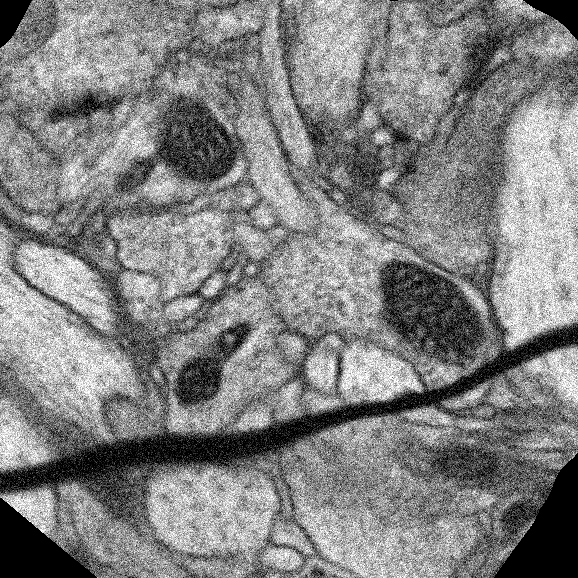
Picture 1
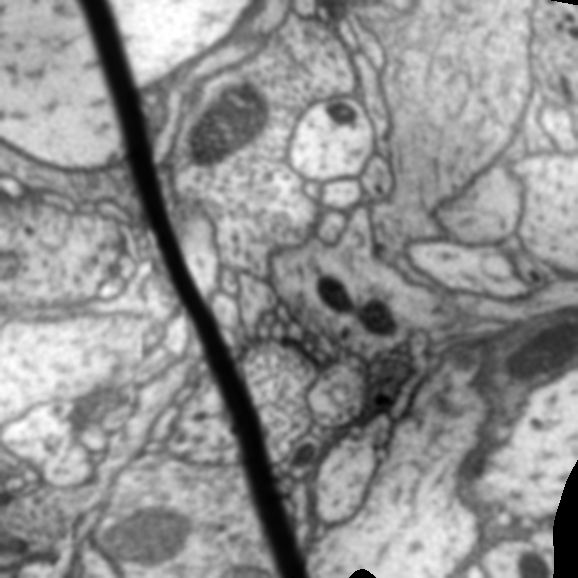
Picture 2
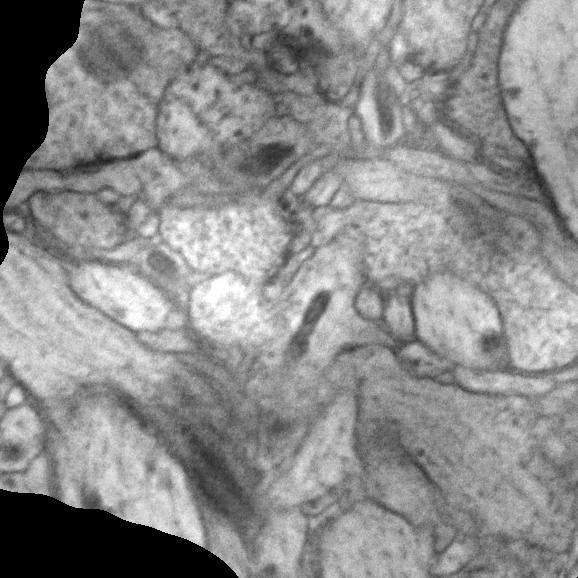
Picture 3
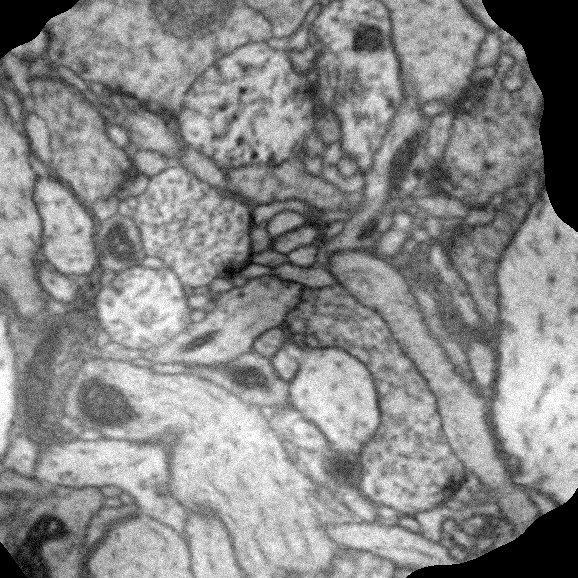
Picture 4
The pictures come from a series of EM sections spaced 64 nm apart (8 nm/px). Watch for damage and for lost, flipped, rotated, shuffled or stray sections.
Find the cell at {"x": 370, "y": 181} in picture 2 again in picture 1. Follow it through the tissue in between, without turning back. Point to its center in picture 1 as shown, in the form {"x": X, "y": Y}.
{"x": 318, "y": 405}

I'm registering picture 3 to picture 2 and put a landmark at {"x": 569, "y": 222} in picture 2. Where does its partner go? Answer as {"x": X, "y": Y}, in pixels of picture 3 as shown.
{"x": 370, "y": 552}

